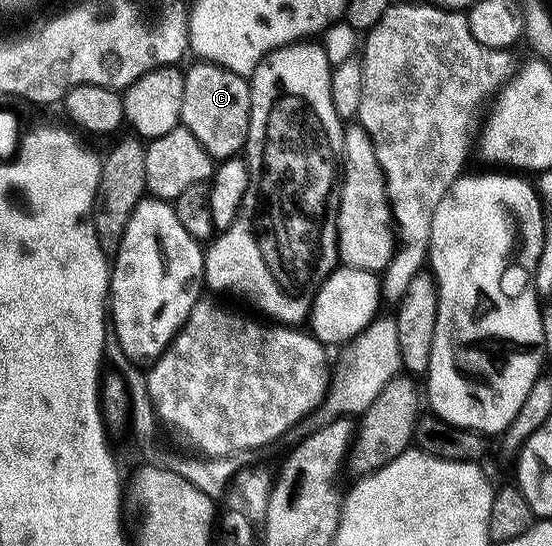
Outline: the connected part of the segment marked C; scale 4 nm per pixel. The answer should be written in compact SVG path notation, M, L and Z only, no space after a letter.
M194 63L185 74L182 125L191 131L215 162L240 155L248 145L251 84L246 78L211 63Z

